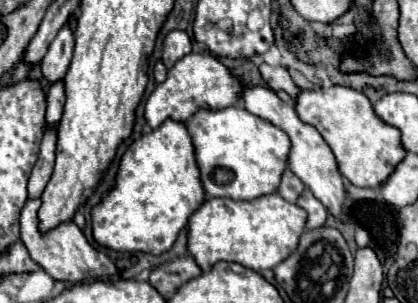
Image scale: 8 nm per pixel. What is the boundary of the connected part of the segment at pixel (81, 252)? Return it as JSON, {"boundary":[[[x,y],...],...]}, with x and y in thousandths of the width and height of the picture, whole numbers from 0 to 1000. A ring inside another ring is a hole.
{"boundary":[[[67,660],[62,667],[62,680],[53,693],[53,719],[48,719],[48,792],[67,818],[72,851],[86,871],[96,871],[100,891],[124,924],[139,924],[139,931],[206,931],[206,924],[230,924],[230,917],[244,917],[244,911],[278,904],[273,865],[249,832],[230,825],[206,792],[206,779],[191,766],[191,752],[177,733],[144,739],[124,766],[110,766],[105,779],[96,779],[96,766],[86,752],[91,680],[96,680],[96,660]]]}

